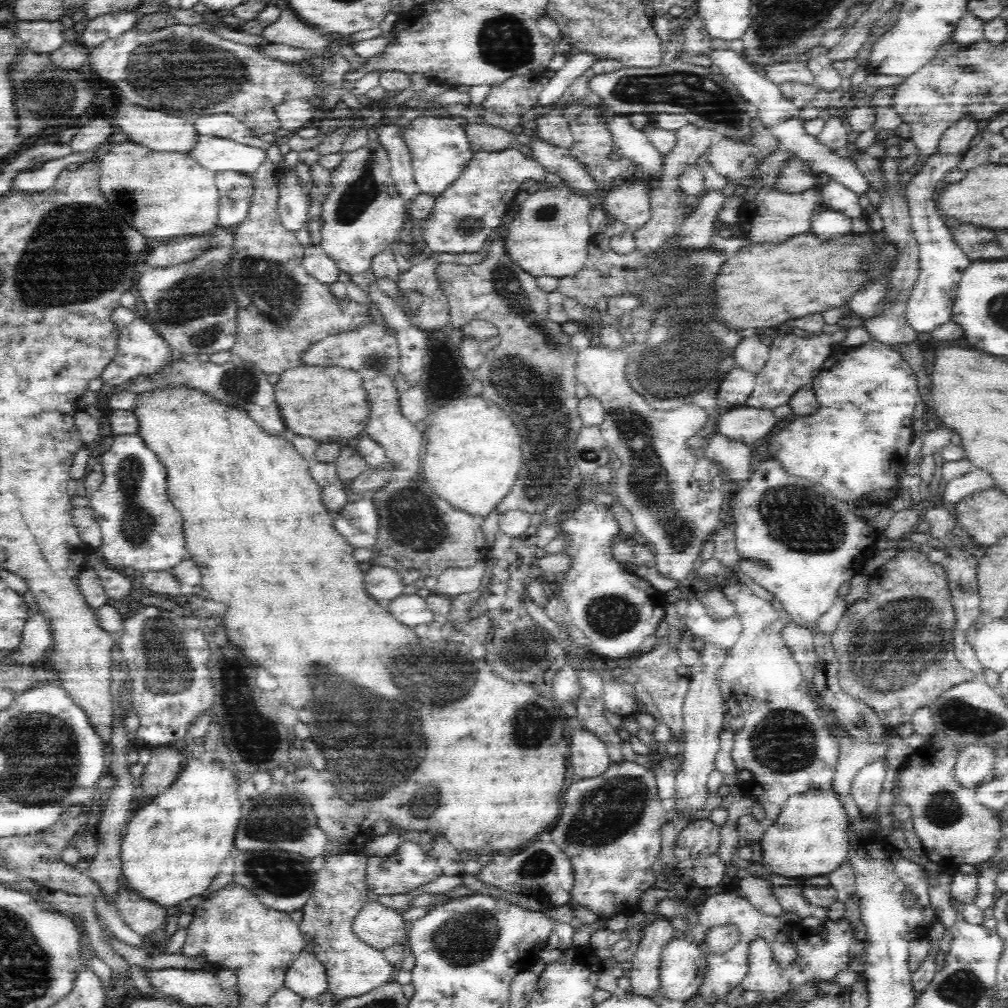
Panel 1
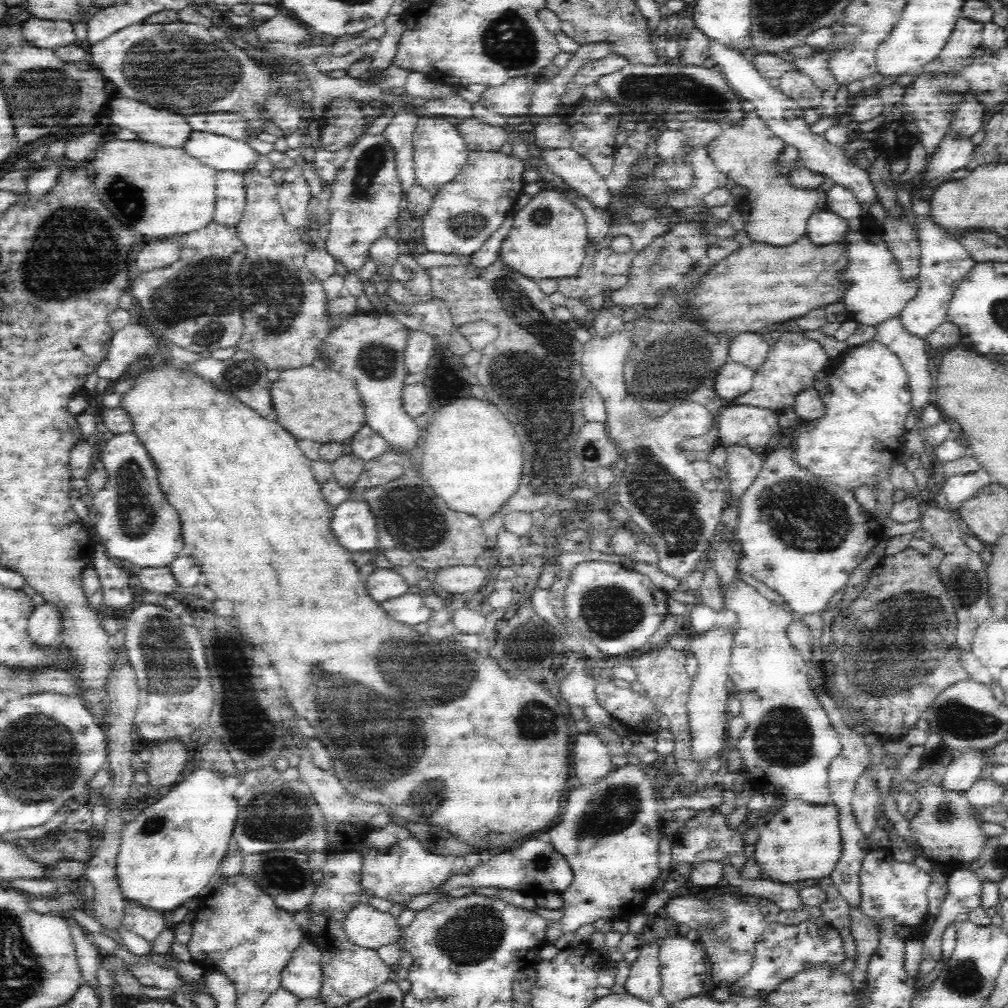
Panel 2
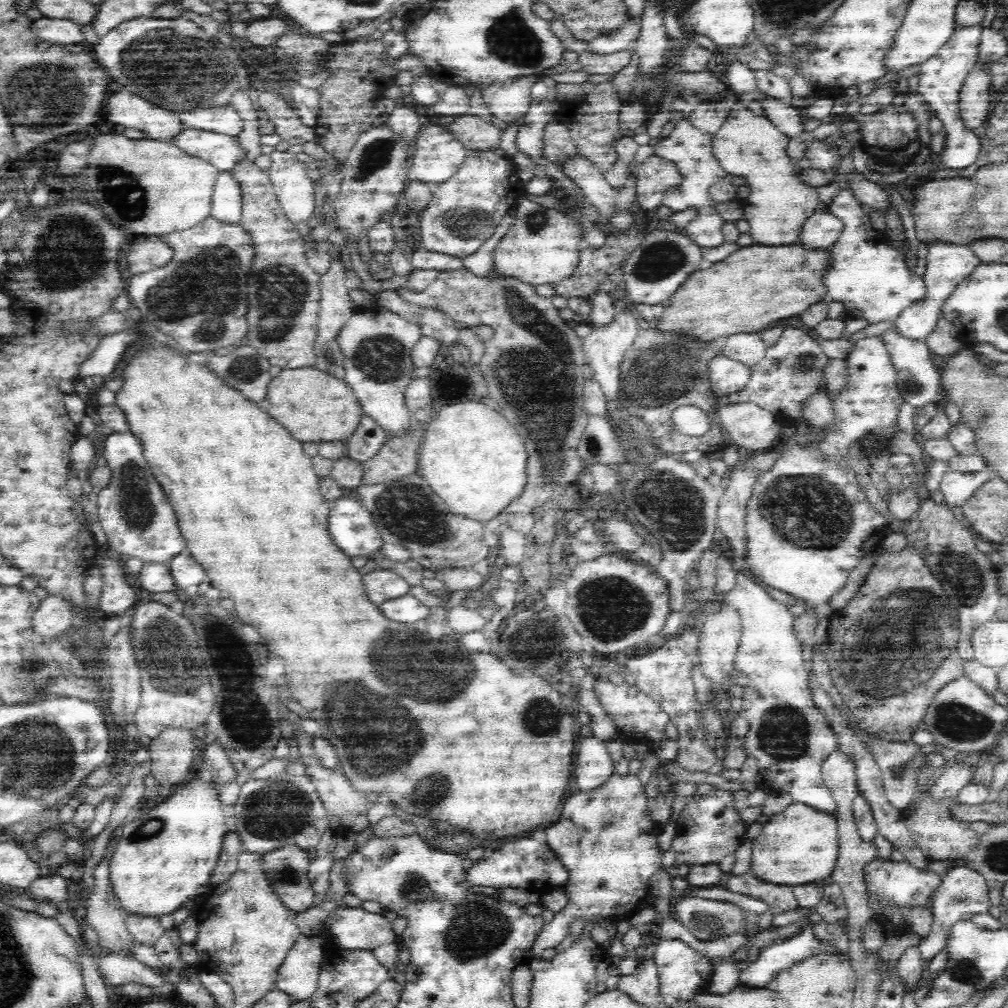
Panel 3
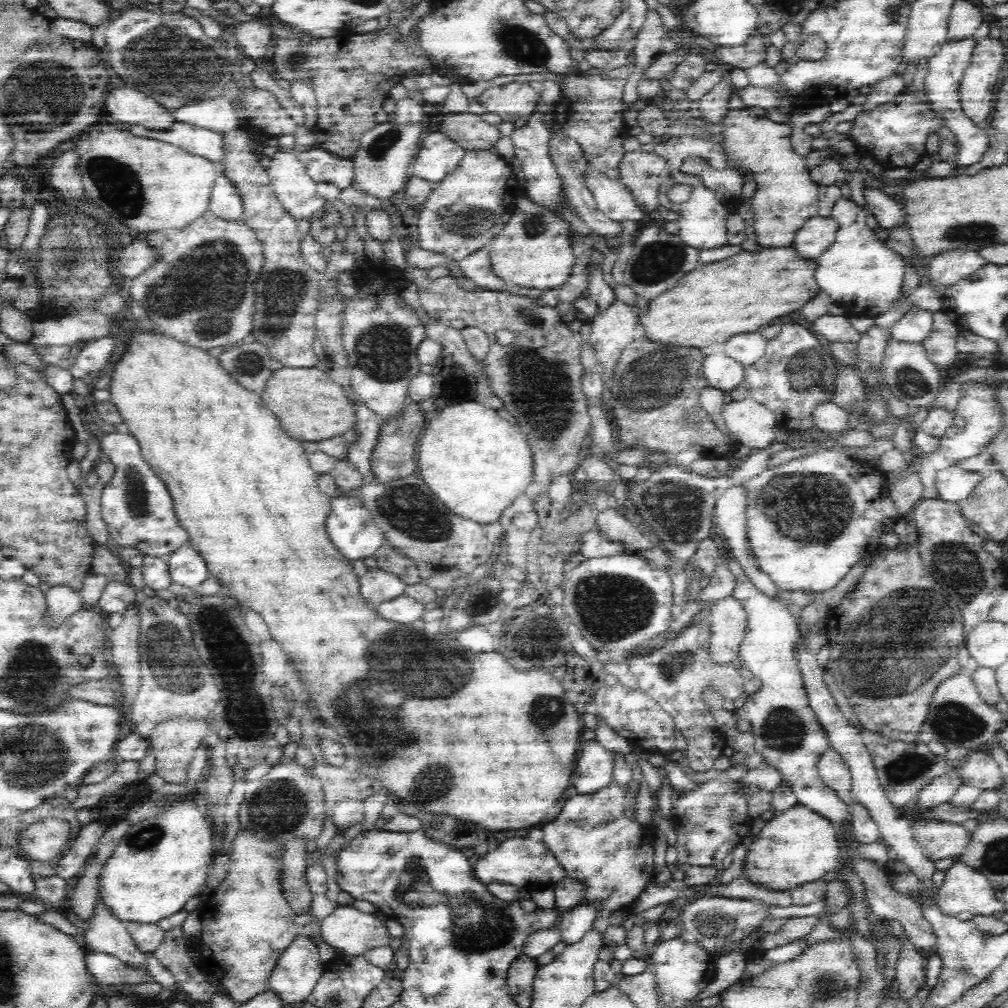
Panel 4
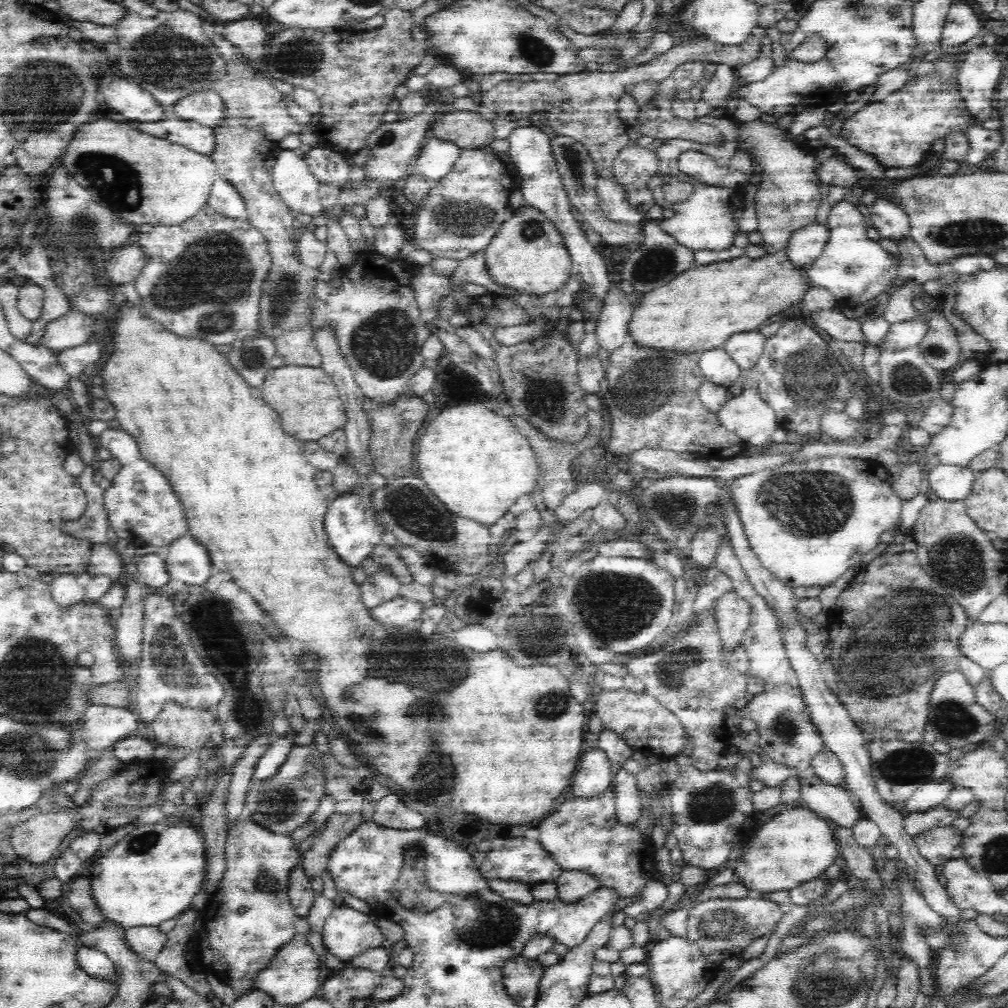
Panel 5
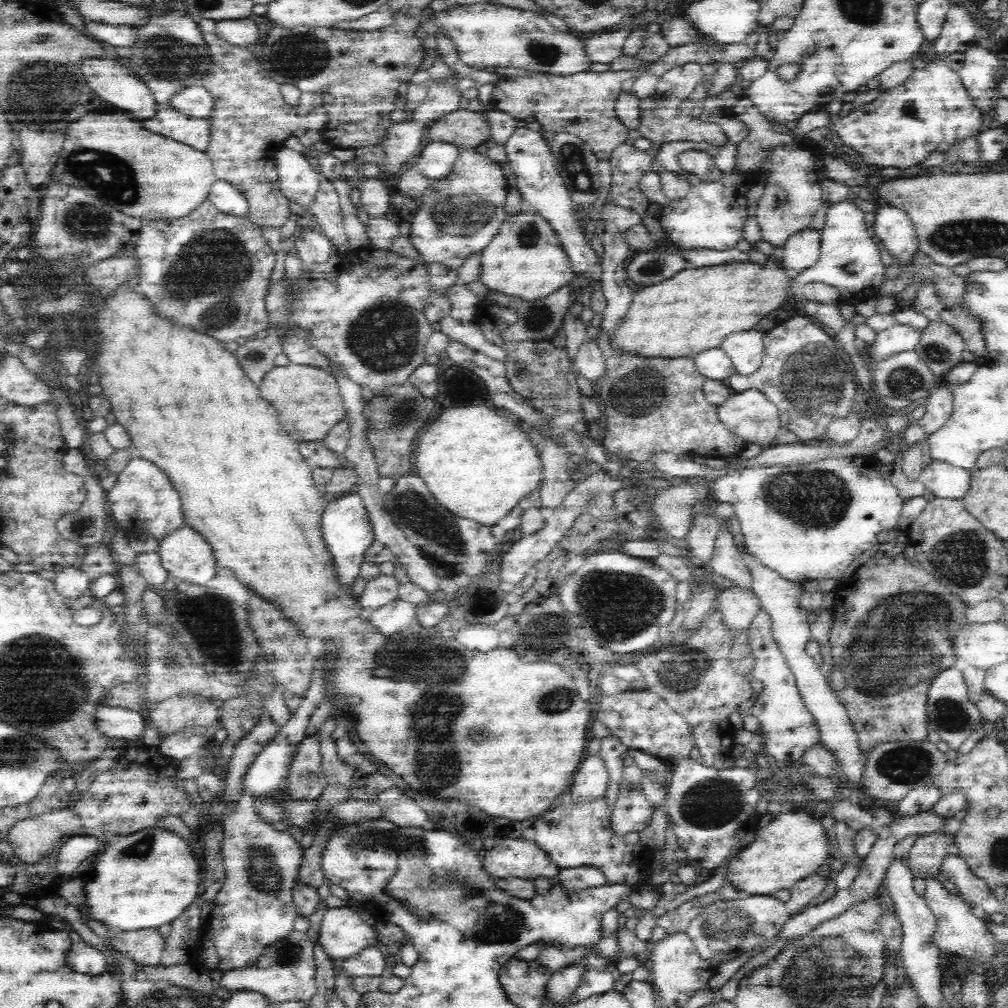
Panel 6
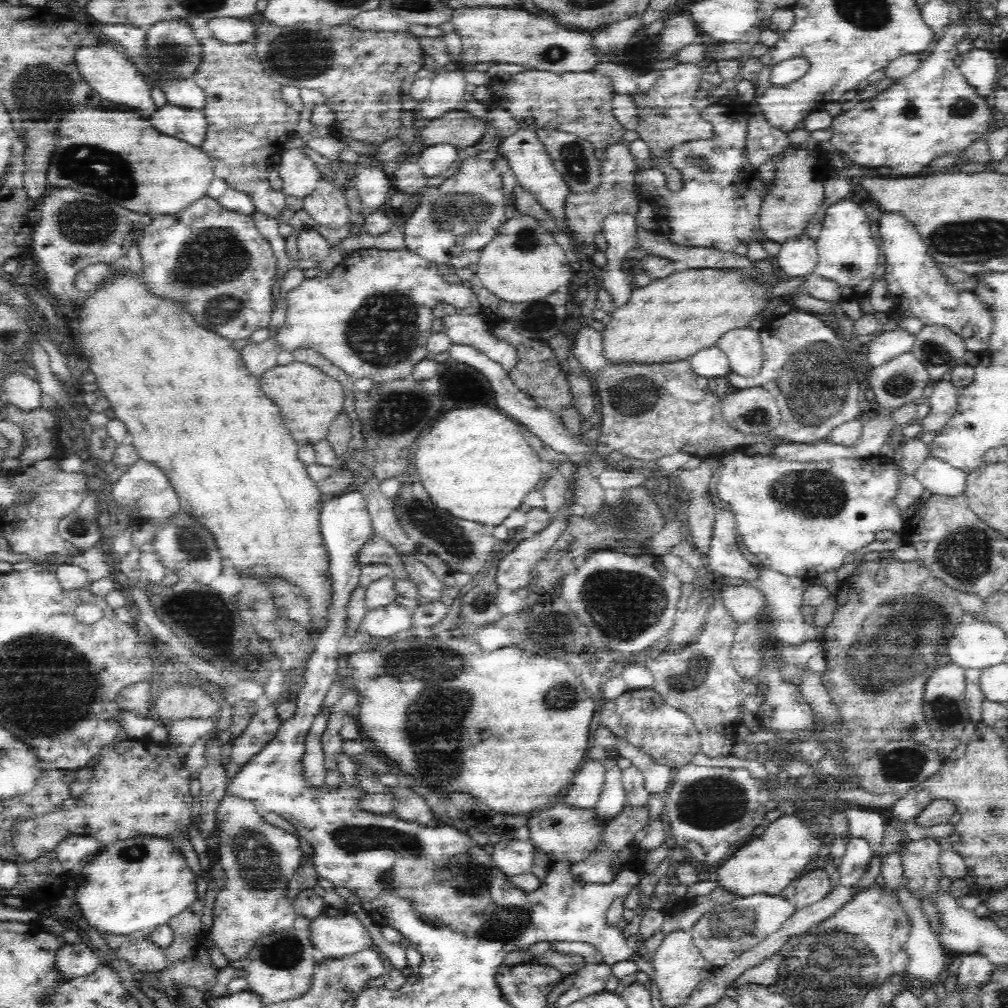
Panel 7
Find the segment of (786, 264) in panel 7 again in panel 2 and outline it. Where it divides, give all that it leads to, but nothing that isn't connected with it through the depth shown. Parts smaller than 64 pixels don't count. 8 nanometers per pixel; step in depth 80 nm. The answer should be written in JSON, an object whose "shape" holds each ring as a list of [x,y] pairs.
{"shape":[[[816,212],[807,220],[804,237],[812,240],[818,246],[834,244],[834,242],[841,240],[846,229],[846,221],[833,212]]]}

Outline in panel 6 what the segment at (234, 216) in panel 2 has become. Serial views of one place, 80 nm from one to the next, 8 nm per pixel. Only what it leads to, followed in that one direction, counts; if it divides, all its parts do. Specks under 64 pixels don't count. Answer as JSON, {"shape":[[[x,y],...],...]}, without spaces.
{"shape":[[[216,179],[211,185],[207,199],[219,211],[234,216],[247,216],[248,201],[236,187],[222,179]]]}

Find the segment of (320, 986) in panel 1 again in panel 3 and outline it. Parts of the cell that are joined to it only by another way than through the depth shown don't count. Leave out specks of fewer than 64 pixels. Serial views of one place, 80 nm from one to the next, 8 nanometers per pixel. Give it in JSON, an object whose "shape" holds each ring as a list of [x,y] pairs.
{"shape":[[[301,934],[275,972],[275,989],[281,990],[294,1003],[310,998],[318,986],[326,954],[323,940],[321,934]]]}

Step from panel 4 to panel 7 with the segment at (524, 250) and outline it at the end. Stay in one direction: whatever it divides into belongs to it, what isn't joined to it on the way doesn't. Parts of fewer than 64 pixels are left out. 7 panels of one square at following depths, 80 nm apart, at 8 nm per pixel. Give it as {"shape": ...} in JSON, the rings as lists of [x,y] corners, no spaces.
{"shape":[[[517,214],[506,219],[496,236],[480,252],[475,275],[495,298],[506,302],[516,304],[541,300],[553,292],[568,288],[572,277],[573,270],[565,250],[531,216]]]}

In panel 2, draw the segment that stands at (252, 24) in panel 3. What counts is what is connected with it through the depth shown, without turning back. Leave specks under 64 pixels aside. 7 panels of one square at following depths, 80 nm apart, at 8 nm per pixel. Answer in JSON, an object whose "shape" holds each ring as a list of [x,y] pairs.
{"shape":[[[284,11],[279,12],[274,18],[264,21],[254,30],[258,45],[271,42],[302,42],[309,41],[314,33],[310,33],[300,23]]]}

